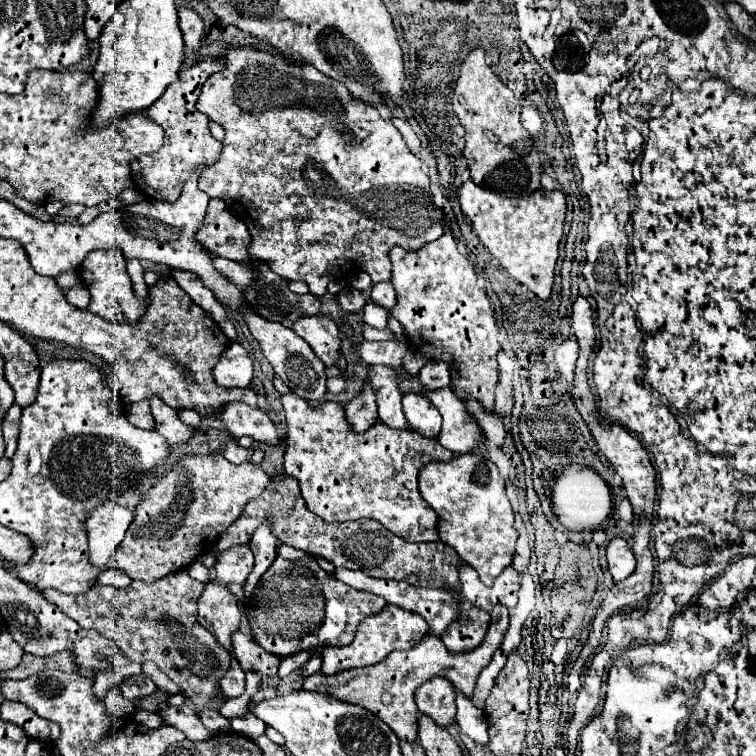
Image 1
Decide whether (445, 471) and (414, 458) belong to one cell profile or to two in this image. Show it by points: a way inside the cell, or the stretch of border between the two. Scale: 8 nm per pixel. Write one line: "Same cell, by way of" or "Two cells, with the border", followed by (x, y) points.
Two cells, with the border (438, 541), (437, 514), (429, 506), (429, 503), (423, 500), (419, 490), (418, 477), (425, 464), (432, 461), (449, 461), (453, 459), (454, 455)

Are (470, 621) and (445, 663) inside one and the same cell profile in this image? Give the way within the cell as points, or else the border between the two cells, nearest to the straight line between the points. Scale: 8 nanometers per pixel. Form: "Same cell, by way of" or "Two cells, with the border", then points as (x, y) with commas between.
Two cells, with the border (440, 637), (443, 644), (445, 644), (445, 648), (448, 648), (448, 651), (453, 654), (471, 652), (471, 650), (478, 647)

